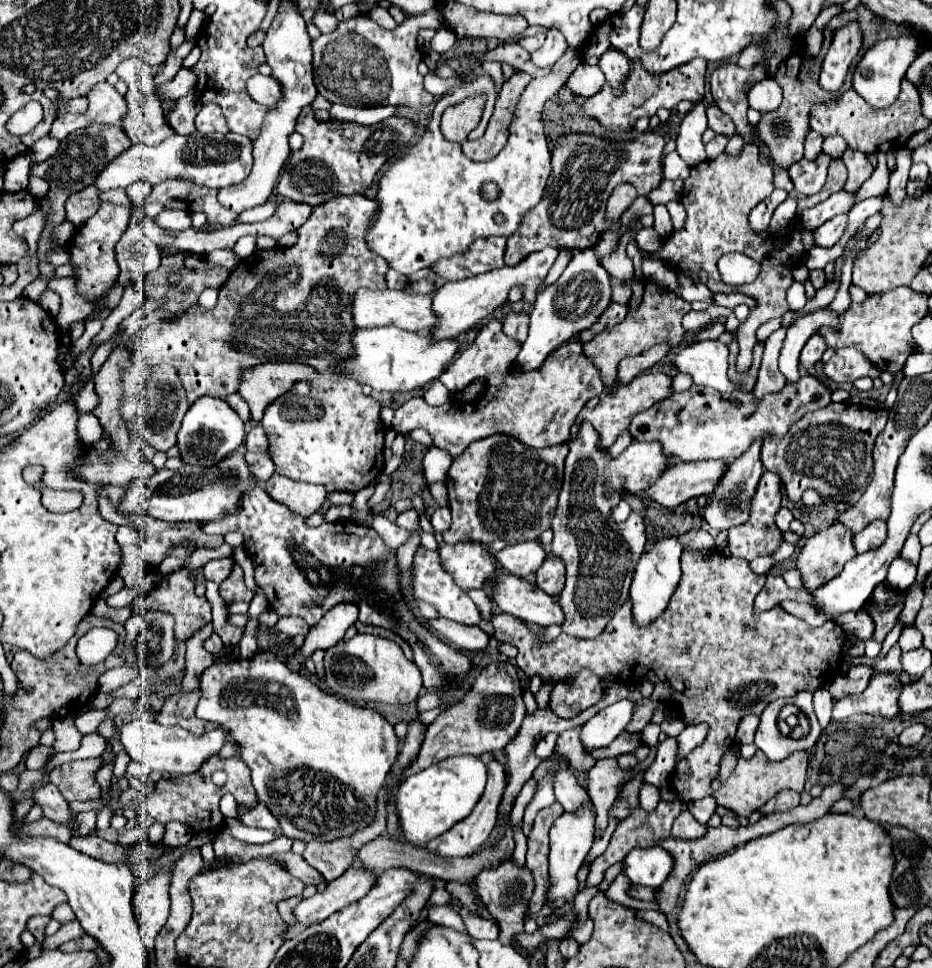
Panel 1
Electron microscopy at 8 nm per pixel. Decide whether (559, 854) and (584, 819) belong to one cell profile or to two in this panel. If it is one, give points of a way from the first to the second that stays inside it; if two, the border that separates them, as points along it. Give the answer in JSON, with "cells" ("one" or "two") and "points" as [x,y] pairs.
{"cells":"one","points":[[559,851]]}

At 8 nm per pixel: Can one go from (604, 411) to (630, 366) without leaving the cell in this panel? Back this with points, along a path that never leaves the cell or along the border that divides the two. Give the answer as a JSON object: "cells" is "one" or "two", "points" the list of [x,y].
{"cells":"two","points":[[608,396],[614,396],[614,393],[620,387],[627,385],[634,377],[650,371]]}

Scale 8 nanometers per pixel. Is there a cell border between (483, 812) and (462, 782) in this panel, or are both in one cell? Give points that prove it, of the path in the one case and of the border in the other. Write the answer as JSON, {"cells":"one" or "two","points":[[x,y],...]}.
{"cells":"two","points":[[457,823],[462,821],[462,819],[468,818],[476,803],[480,802],[480,797],[484,794],[486,788],[488,771]]}

